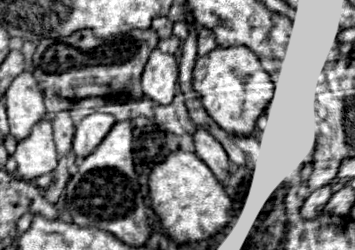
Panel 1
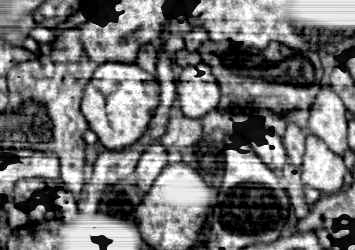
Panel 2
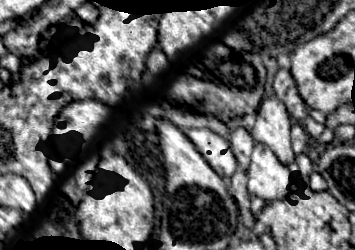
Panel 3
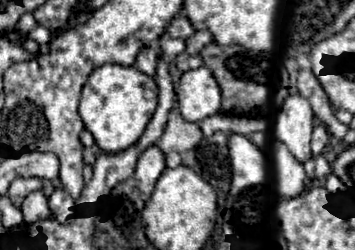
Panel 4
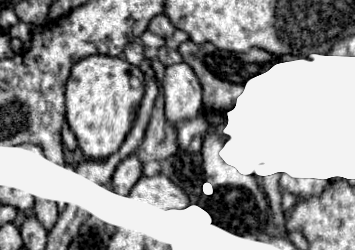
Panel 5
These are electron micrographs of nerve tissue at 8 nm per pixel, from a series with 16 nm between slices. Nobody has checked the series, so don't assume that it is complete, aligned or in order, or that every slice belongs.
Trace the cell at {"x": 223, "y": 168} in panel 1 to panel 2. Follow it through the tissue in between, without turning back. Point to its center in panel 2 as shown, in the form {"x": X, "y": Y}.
{"x": 155, "y": 160}

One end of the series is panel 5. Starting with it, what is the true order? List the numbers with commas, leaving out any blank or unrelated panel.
5, 3, 4, 2, 1

